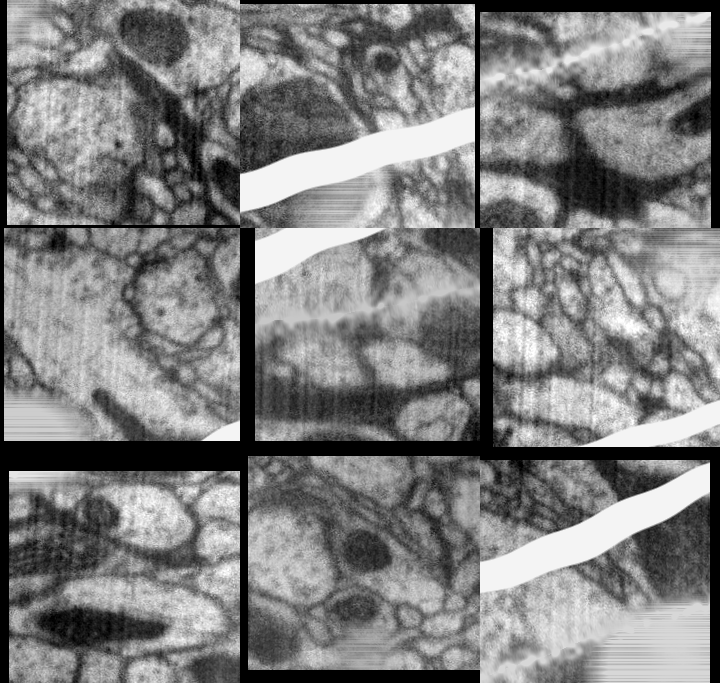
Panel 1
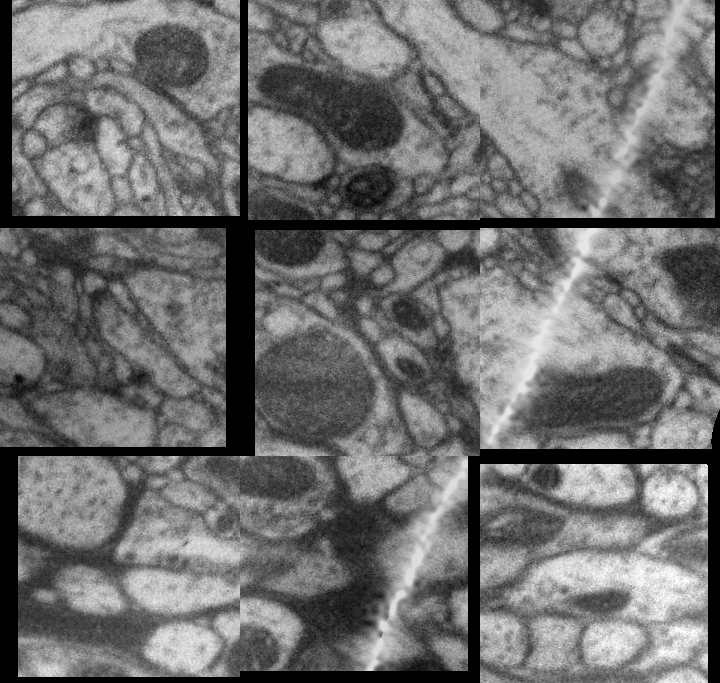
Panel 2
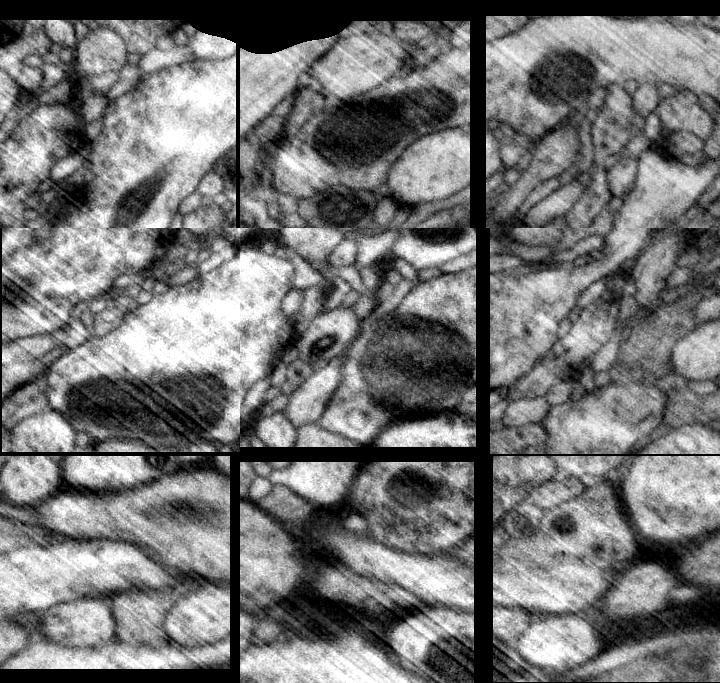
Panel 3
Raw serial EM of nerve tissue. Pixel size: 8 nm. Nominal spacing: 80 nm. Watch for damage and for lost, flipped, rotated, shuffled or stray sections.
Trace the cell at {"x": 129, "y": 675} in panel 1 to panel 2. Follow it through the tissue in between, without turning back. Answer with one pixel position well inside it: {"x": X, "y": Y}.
{"x": 604, "y": 645}

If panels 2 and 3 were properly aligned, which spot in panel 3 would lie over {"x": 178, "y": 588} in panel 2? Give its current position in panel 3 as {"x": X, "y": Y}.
{"x": 566, "y": 584}

